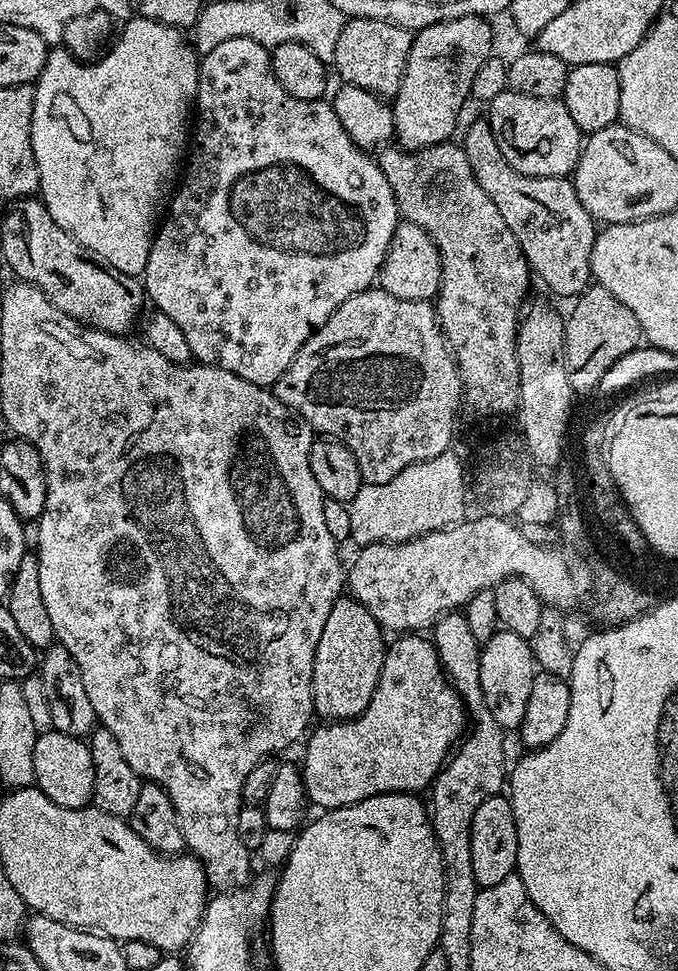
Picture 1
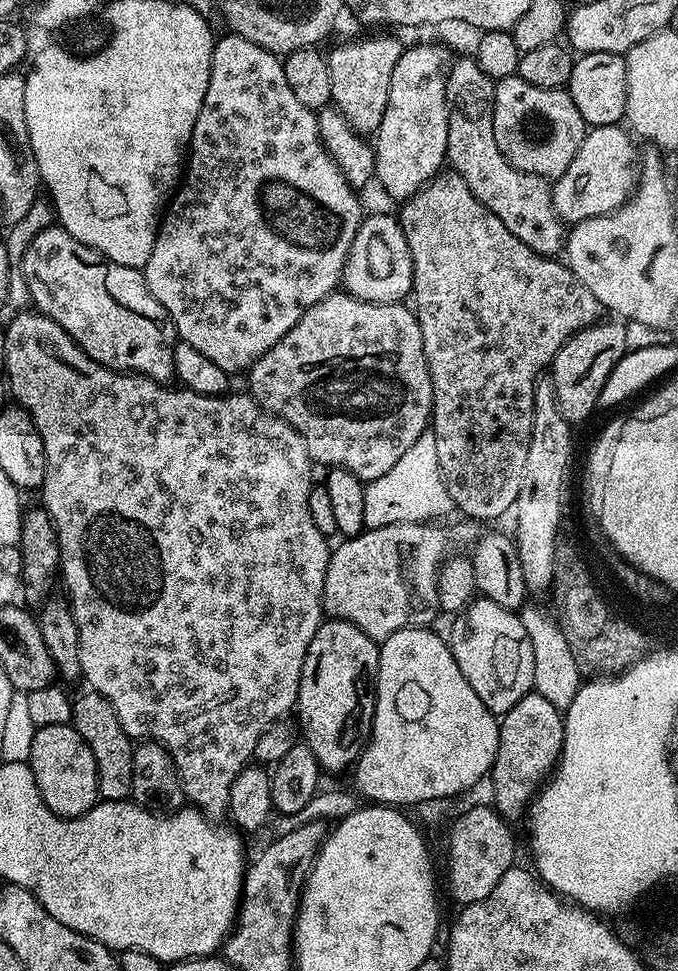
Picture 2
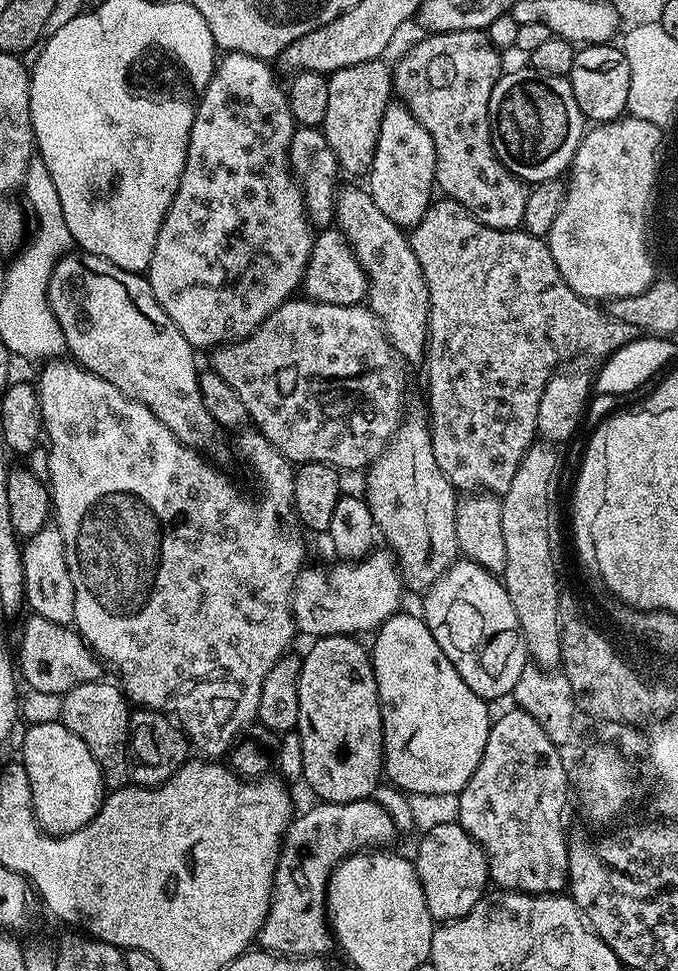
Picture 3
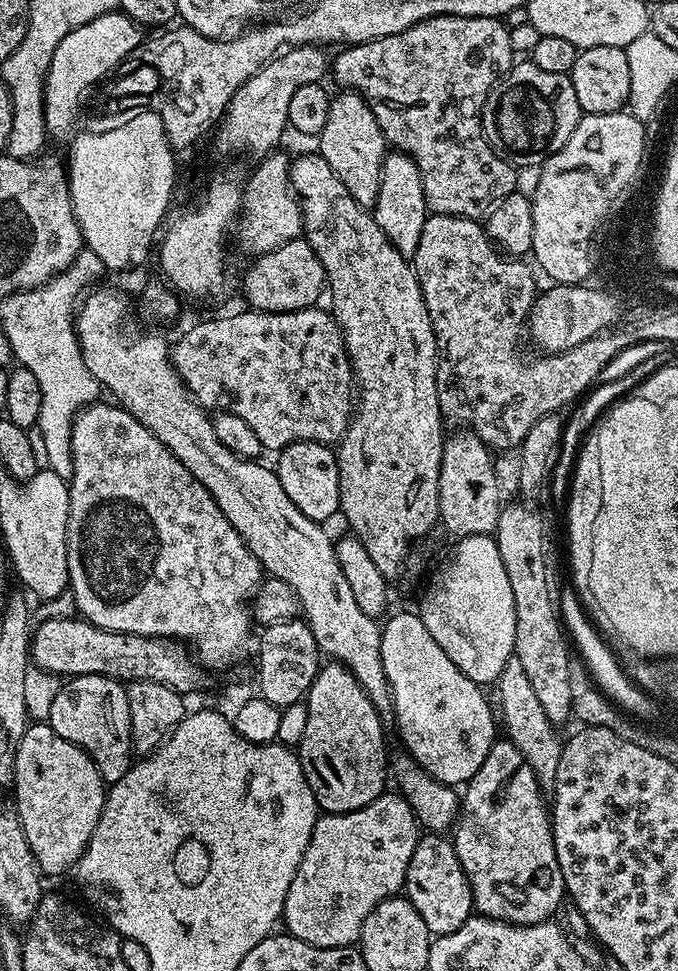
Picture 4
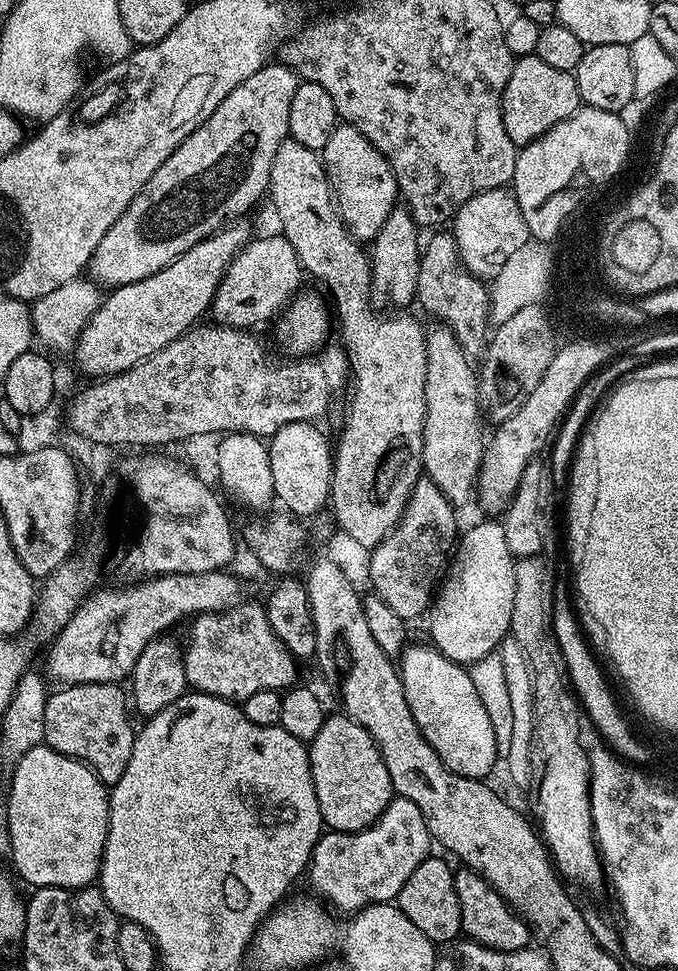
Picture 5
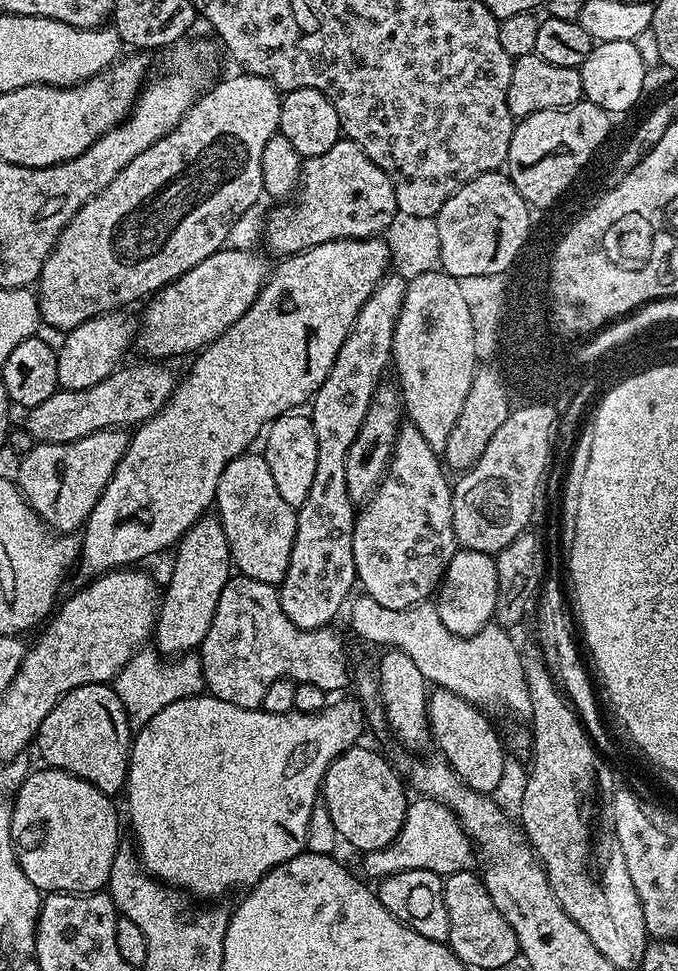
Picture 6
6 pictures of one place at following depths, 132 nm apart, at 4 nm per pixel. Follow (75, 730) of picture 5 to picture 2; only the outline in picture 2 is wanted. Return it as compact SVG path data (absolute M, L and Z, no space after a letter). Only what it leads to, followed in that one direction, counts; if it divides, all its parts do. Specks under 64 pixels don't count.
M84 690L80 697L71 701L71 725L82 734L82 742L90 746L90 754L94 754L94 762L98 770L98 790L100 800L126 800L131 797L134 782L134 766L132 750L134 742L118 722L118 714L114 714L114 706L106 702L106 698L97 692Z

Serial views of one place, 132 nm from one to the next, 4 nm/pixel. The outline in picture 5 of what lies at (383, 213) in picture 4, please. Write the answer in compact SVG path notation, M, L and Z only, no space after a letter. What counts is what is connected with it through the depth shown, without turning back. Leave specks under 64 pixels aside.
M407 207L393 208L390 218L382 222L382 230L370 242L370 259L372 262L372 292L377 305L394 304L395 309L403 309L404 304L416 300L418 290L418 270L422 255L422 235L416 220Z

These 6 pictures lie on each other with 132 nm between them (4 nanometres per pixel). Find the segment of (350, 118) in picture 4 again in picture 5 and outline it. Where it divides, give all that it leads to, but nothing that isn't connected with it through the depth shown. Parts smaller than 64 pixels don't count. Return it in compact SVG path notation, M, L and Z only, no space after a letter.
M340 122L330 134L330 142L326 142L322 150L322 159L348 233L361 242L371 242L378 230L382 230L382 222L390 218L398 204L396 179L387 158L372 145L366 134Z

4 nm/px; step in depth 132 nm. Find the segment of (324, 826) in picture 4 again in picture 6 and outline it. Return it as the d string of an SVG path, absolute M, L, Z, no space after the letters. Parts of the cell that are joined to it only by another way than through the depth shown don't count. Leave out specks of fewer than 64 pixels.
M427 798L411 801L396 837L385 848L363 853L365 877L383 878L402 870L430 870L446 877L461 871L468 860L470 841L460 824L460 819L444 804Z

